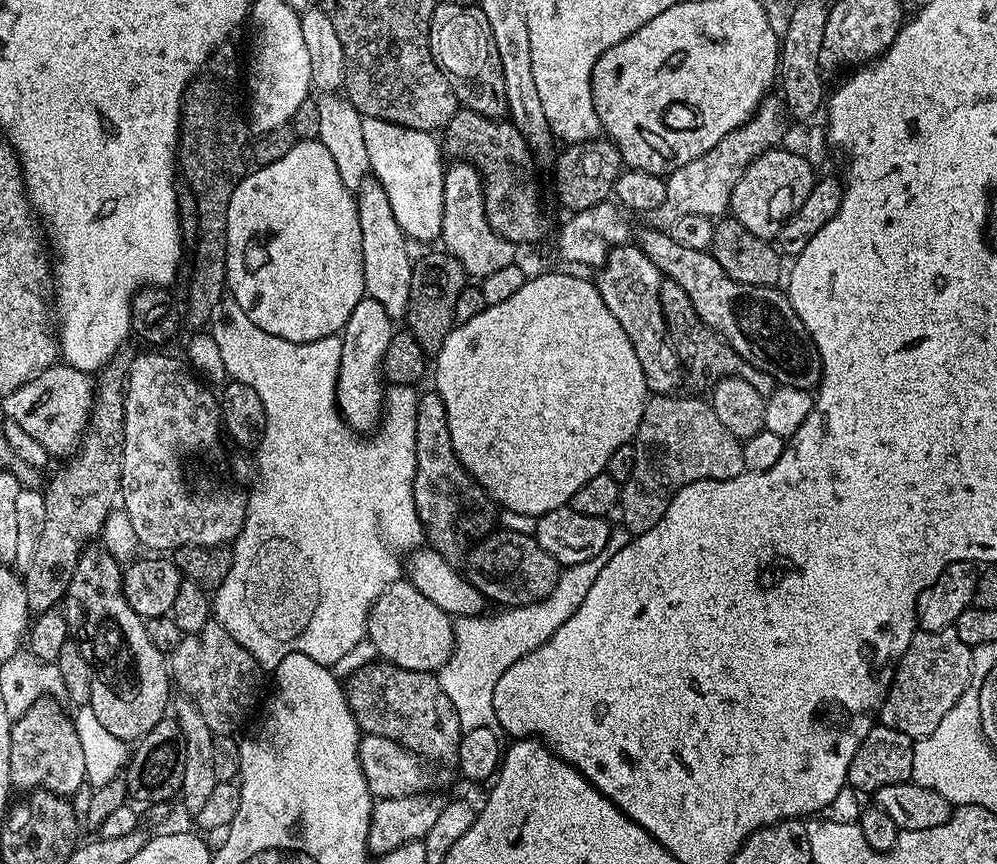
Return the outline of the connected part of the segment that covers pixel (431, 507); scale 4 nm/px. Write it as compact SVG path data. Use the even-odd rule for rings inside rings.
M435 390L423 393L418 402L418 430L416 431L416 511L420 518L420 527L426 537L427 547L433 548L442 558L453 562L463 561L468 549L479 544L498 524L498 508L482 485L462 466L450 438L450 426L446 418L446 406Z

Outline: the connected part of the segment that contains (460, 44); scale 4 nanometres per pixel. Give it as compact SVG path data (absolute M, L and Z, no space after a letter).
M437 3L436 15L430 26L430 50L436 65L451 77L457 101L463 107L493 118L507 113L506 78L498 74L498 46L494 46L490 22L486 22L486 14L482 14L480 7Z

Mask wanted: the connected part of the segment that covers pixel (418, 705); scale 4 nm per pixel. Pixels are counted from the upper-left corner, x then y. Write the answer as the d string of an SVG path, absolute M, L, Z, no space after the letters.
M387 662L360 668L346 680L348 705L361 733L398 742L425 760L457 759L460 751L460 723L439 679L433 673L406 670Z

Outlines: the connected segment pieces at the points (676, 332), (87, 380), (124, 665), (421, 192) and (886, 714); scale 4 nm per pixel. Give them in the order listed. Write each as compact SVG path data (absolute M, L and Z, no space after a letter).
M667 278L661 279L658 302L662 302L662 314L666 318L668 337L672 340L672 349L676 351L687 379L689 376L696 384L711 386L727 376L740 376L746 382L750 382L750 386L754 386L758 394L766 398L776 391L778 385L770 374L750 366L750 362L743 360L713 328L706 326L706 322L698 318L698 310L694 310L690 294L686 294L686 290L678 286L678 282Z
M57 362L13 392L3 393L2 400L4 416L40 442L49 457L67 458L80 447L88 431L88 419L92 416L92 404L96 400L96 380L89 373L71 368L66 362Z
M102 546L85 547L84 552L78 558L78 566L74 570L74 578L70 578L68 593L64 595L62 601L62 611L64 617L68 620L68 630L71 639L79 644L82 654L86 654L86 662L90 662L90 666L94 670L92 674L92 703L90 707L94 710L94 714L98 714L98 722L102 722L102 726L106 726L106 730L110 730L110 734L114 734L114 738L122 738L125 742L139 741L141 736L145 736L147 732L154 730L154 726L158 726L158 722L165 719L167 712L164 711L166 711L167 708L169 711L170 700L168 704L168 684L170 688L170 664L166 659L165 653L160 652L158 646L154 646L154 642L150 642L150 634L146 634L144 617L134 614L134 610L130 610L130 602L126 602L124 574L121 561L111 556Z
M369 116L362 119L362 138L366 141L366 158L371 175L382 186L382 190L386 190L386 198L390 198L394 222L402 226L409 241L439 241L446 167L441 141L433 133L403 128L394 122Z
M955 627L937 632L917 631L910 638L910 646L902 654L888 685L888 696L880 705L879 723L887 728L902 730L913 738L934 734L938 722L962 698L962 690L972 680L972 649L958 638Z

